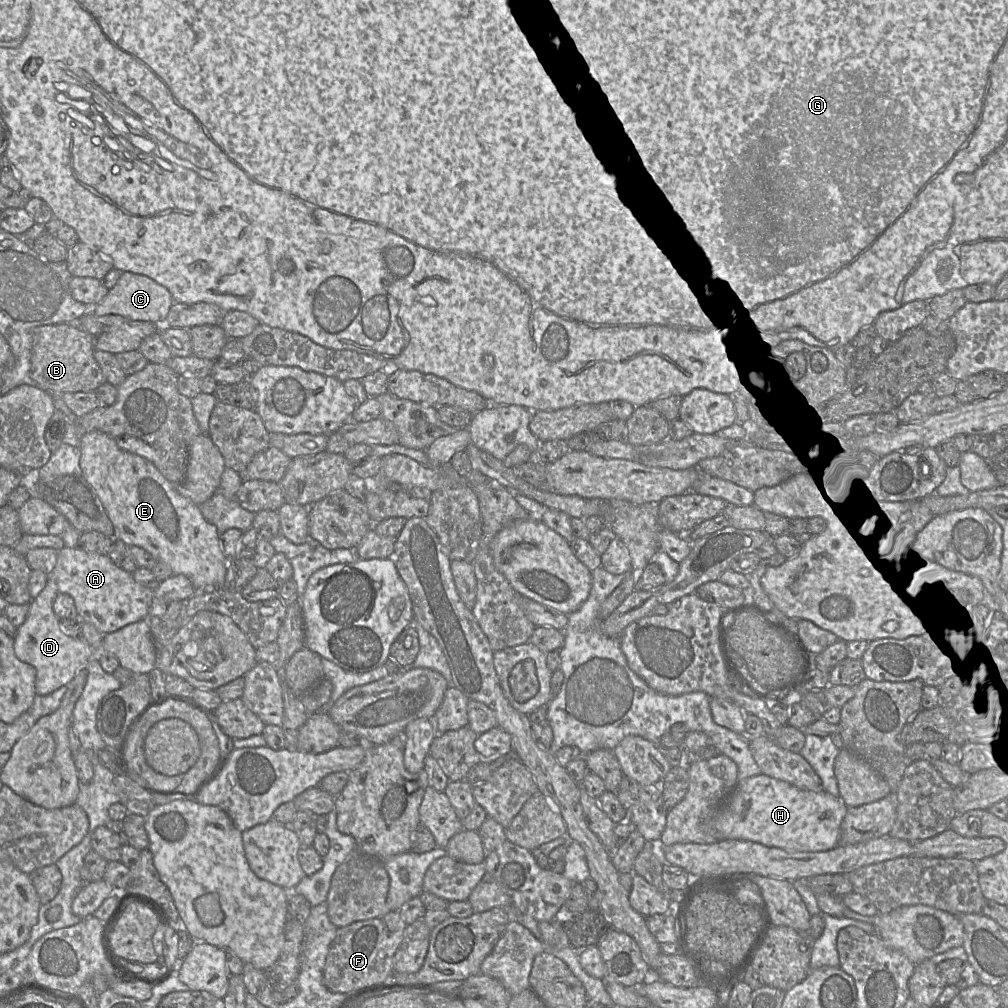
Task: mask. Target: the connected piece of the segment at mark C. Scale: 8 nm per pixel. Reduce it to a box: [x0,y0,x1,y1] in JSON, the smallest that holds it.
[95,272,174,327]

